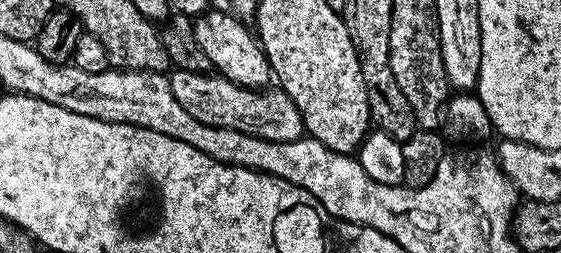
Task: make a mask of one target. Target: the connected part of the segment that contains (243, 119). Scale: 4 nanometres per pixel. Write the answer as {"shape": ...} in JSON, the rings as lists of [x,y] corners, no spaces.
{"shape":[[[175,69],[172,74],[169,80],[177,103],[181,103],[181,107],[185,107],[185,111],[189,111],[193,119],[201,119],[201,123],[241,131],[277,143],[298,141],[304,136],[303,120],[293,99],[289,99],[289,95],[278,87],[267,87],[262,91],[246,89],[211,71],[194,73]]]}

